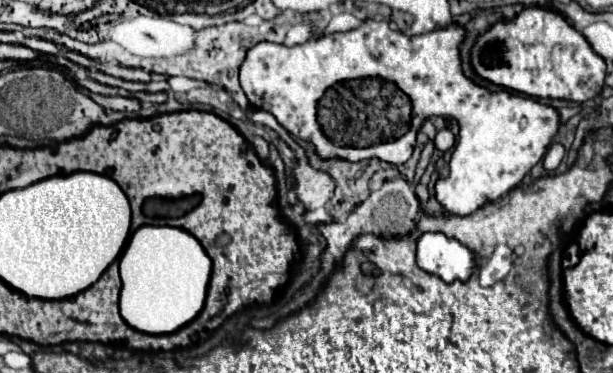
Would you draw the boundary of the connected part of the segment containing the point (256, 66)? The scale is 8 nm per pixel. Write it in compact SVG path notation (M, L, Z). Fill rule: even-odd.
M366 19L358 29L322 35L294 47L268 41L254 45L240 67L240 83L252 107L272 113L294 137L310 137L318 153L326 159L362 161L378 157L394 165L404 163L412 153L416 133L430 115L454 117L459 125L457 143L449 162L448 177L441 177L435 184L435 197L446 214L466 216L482 205L504 197L524 179L526 173L530 173L556 135L560 113L532 97L506 89L488 91L468 79L460 61L460 43L464 39L466 29L458 23L426 35L408 37L390 29L386 21ZM438 51L440 65L436 63ZM360 77L388 79L412 97L412 127L398 141L352 148L335 145L324 135L316 117L318 101L334 83Z

